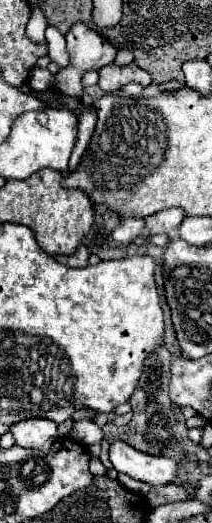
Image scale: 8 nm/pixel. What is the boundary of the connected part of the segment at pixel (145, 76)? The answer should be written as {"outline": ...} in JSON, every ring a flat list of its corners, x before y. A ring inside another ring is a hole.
{"outline":[[108,64,106,68,100,68,98,74,100,74,98,86,100,86,104,92,108,92,108,94,122,90,122,86,126,86,126,84,130,84,130,82,138,82,138,84,142,84,142,86,150,86,150,84,152,84,150,74,144,72,142,68,138,68,136,64,128,64,128,66]]}

